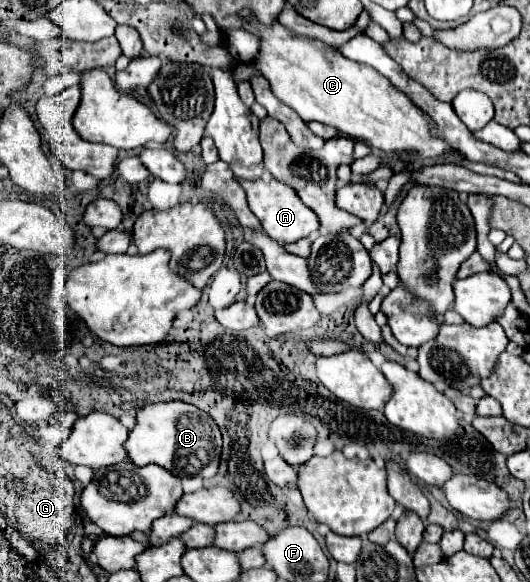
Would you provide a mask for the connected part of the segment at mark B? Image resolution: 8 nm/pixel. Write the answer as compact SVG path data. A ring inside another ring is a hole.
M151 403L137 411L137 425L125 443L127 455L135 465L149 465L155 459L167 459L165 467L181 477L213 477L221 457L221 433L217 423L201 409L189 403Z

